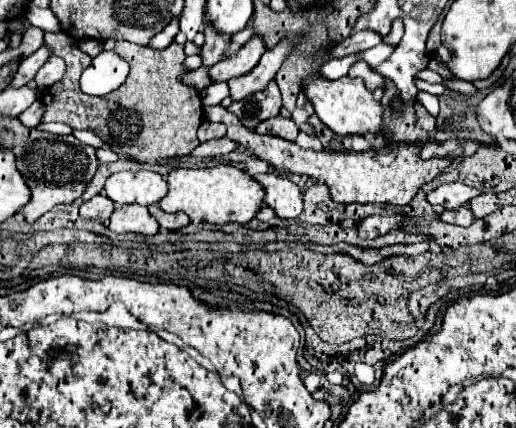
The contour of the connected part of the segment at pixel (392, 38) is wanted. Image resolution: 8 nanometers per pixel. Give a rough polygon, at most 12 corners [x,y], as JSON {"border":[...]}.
{"border":[[400,18],[393,22],[393,27],[384,42],[398,45],[404,33]]}

